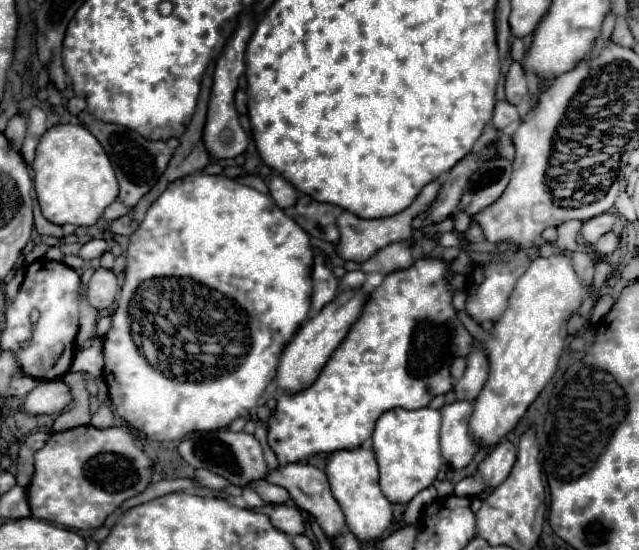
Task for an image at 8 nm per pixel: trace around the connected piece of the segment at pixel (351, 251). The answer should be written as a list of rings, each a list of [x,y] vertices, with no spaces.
[[[438,180],[430,182],[428,186],[422,188],[422,192],[418,194],[418,198],[402,212],[394,214],[394,216],[386,216],[386,218],[374,218],[374,220],[366,220],[366,218],[358,218],[352,212],[342,212],[338,218],[338,228],[340,228],[340,244],[336,248],[336,254],[344,260],[354,260],[354,262],[364,262],[368,260],[376,250],[392,244],[392,242],[400,242],[400,240],[412,240],[412,218],[416,218],[418,214],[426,212],[430,208],[430,204],[436,200],[438,192],[440,192],[442,184]]]

